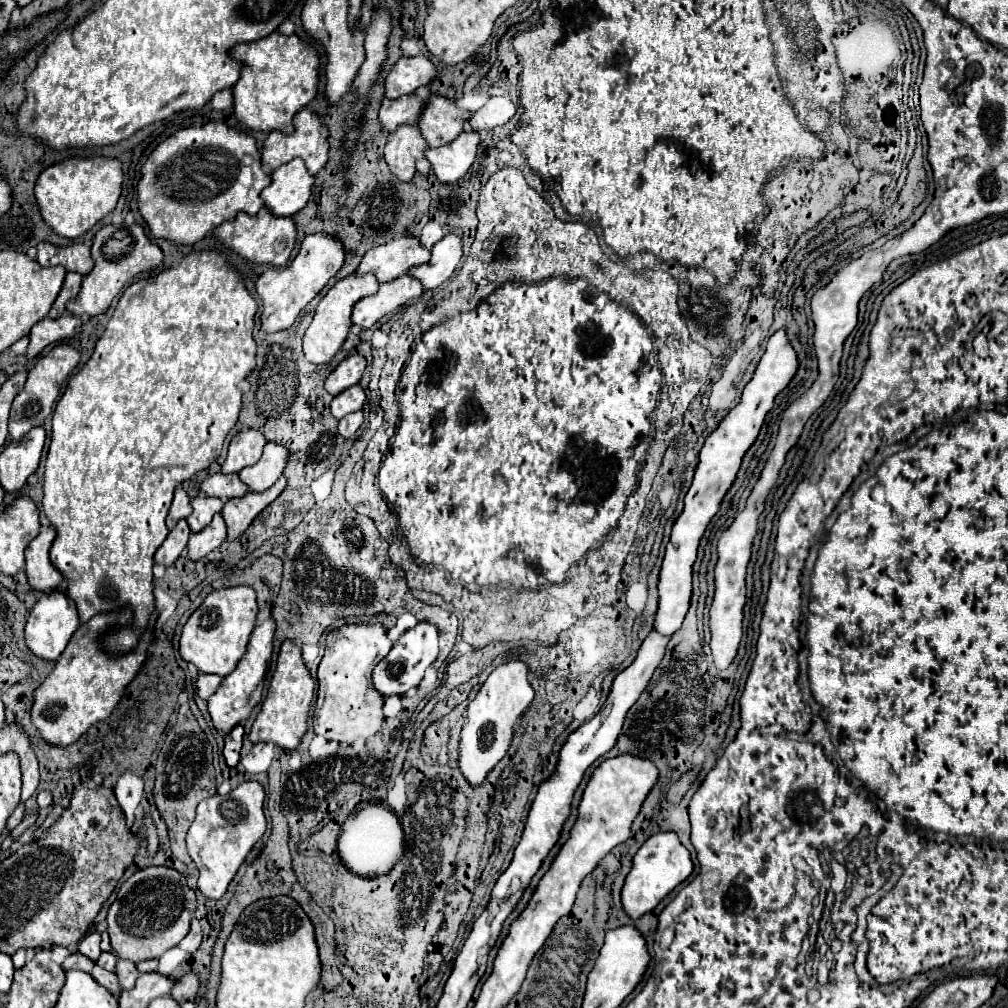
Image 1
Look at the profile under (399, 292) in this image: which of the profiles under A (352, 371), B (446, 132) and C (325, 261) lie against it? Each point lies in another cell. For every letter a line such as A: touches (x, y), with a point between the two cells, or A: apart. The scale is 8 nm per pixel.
A: apart
B: apart
C: apart

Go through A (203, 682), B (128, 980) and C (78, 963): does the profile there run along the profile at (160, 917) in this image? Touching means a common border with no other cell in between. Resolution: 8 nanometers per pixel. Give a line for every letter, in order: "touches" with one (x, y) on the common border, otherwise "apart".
A: apart
B: touches (128, 960)
C: apart

